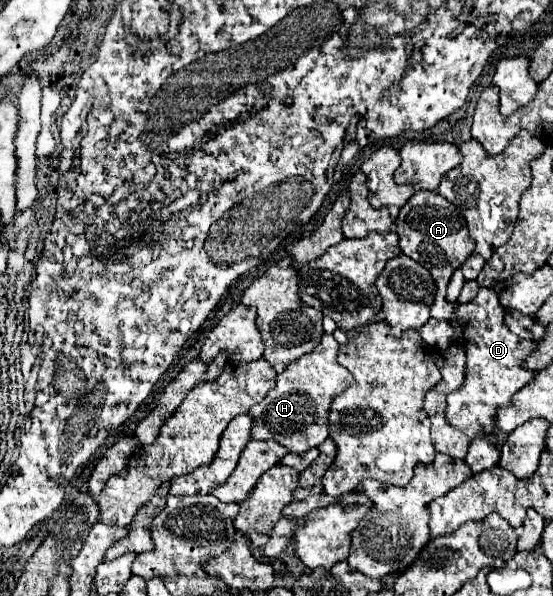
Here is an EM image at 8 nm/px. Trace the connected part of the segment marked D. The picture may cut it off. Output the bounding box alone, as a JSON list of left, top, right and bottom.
[447,288,537,446]

